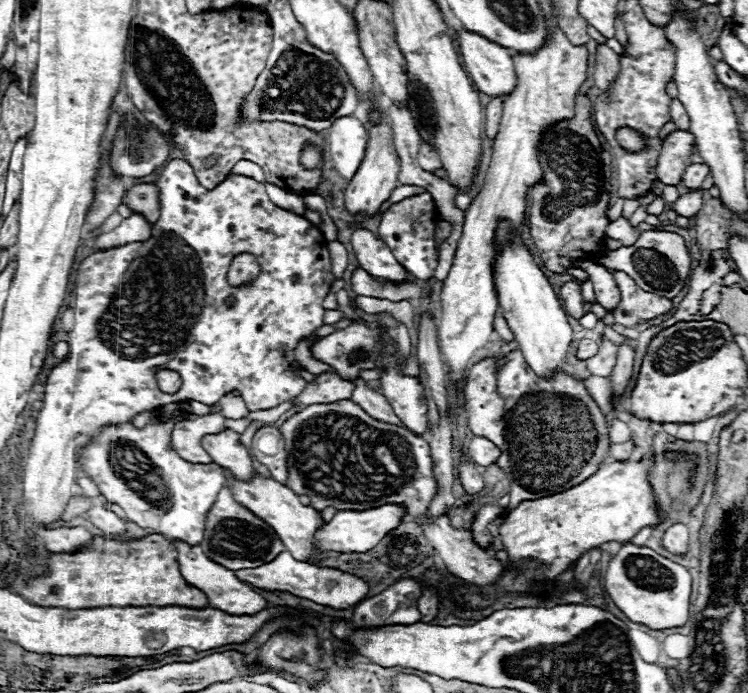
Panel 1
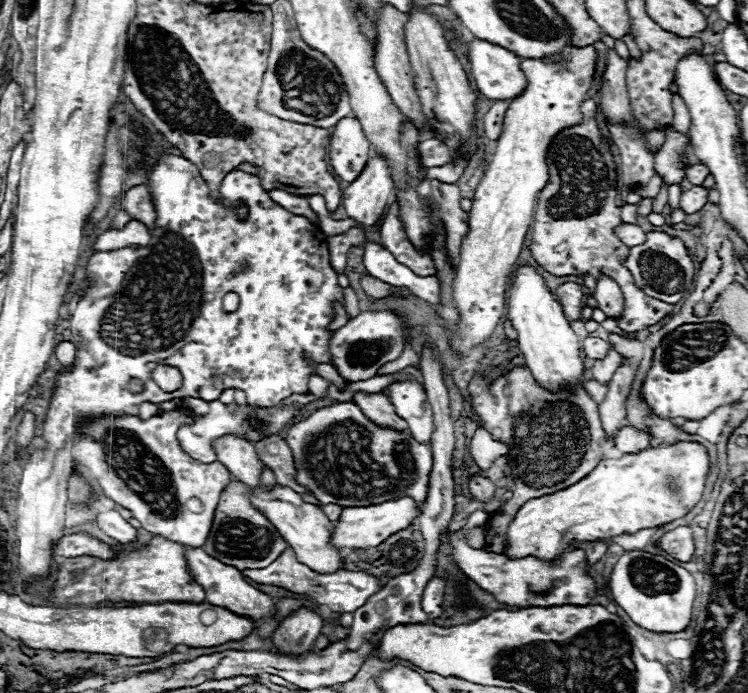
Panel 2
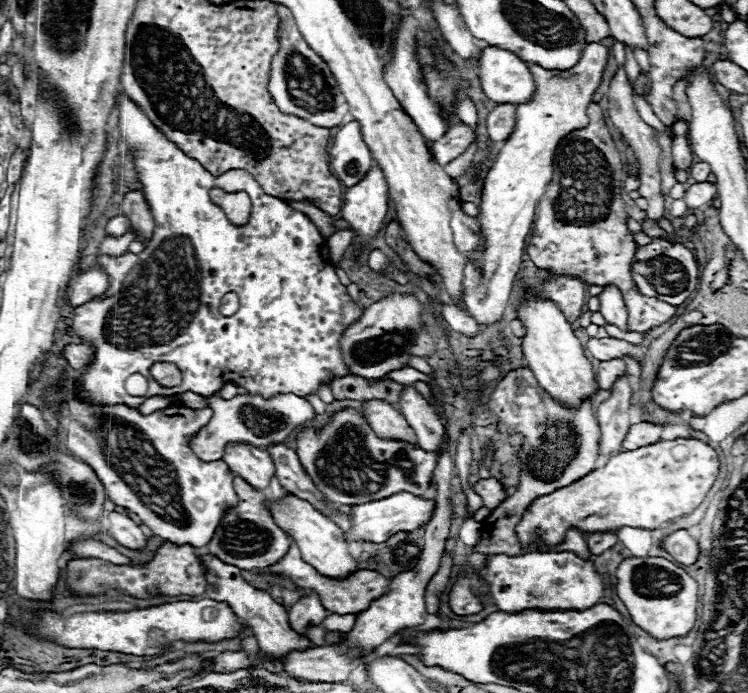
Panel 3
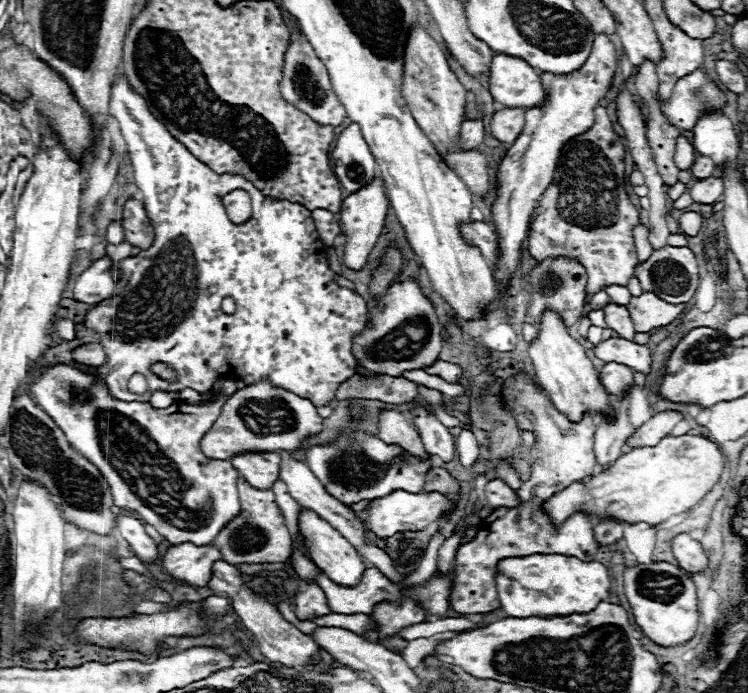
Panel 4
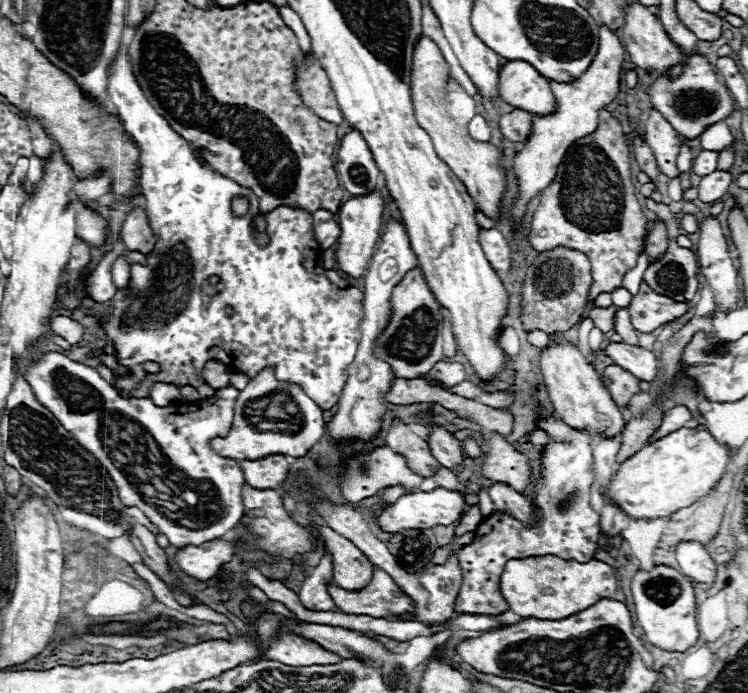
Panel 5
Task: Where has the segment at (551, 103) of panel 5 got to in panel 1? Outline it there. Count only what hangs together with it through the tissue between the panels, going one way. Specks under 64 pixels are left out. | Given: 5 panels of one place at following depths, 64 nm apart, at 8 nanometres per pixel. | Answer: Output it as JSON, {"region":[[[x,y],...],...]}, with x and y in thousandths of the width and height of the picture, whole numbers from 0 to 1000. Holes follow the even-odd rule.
{"region":[[[612,43],[612,61],[615,61],[618,84],[620,84],[620,98],[642,133],[647,133],[652,139],[679,139],[690,127],[693,110],[690,110],[684,78],[679,69],[660,63],[660,61],[650,58],[647,52],[639,52],[639,49],[631,49],[623,43]]]}

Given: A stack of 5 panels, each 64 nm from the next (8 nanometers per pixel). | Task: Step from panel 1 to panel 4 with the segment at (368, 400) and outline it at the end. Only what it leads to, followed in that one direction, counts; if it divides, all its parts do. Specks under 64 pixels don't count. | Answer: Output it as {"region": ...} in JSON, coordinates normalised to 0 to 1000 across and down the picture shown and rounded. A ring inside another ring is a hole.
{"region":[[[513,592],[508,597],[508,626],[505,629],[508,635],[519,641],[537,644],[556,661],[564,661],[564,664],[572,661],[572,652],[567,649],[561,626],[548,615],[548,609],[535,595]]]}

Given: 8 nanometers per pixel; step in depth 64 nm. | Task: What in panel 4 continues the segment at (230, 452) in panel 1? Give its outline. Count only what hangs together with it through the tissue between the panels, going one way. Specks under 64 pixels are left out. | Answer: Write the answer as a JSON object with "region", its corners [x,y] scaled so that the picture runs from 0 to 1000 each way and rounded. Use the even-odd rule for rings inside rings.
{"region":[[[369,652],[321,655],[307,661],[321,687],[345,707],[358,707],[374,690],[374,658]]]}

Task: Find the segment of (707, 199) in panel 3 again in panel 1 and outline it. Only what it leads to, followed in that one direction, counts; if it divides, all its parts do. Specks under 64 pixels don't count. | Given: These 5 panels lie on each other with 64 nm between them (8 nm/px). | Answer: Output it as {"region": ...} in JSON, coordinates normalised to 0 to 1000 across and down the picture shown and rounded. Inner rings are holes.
{"region":[[[922,274],[920,280],[909,283],[906,291],[898,297],[909,312],[930,312],[939,300],[939,274]]]}

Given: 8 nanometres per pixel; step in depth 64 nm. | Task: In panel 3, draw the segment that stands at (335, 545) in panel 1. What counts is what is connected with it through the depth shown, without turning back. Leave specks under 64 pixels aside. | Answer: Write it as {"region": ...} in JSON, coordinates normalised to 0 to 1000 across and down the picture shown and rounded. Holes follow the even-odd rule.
{"region":[[[535,710],[535,713],[524,713],[519,719],[511,719],[511,722],[503,722],[503,724],[489,724],[489,727],[481,727],[471,736],[471,765],[465,771],[460,771],[460,776],[465,782],[476,779],[476,782],[513,782],[519,779],[524,771],[529,768],[551,768],[561,759],[567,759],[575,747],[578,747],[578,736],[580,736],[583,724],[580,719],[556,719],[553,713],[545,713],[545,710]]]}

